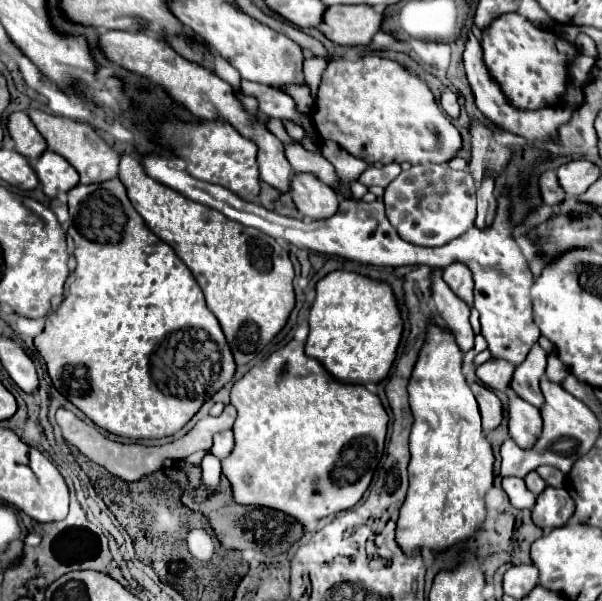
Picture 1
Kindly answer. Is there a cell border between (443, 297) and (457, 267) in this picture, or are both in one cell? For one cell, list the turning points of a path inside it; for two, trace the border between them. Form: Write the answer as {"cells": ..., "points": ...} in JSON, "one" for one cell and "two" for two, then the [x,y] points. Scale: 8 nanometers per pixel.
{"cells":"two","points":[[441,271],[444,282],[448,284],[448,286],[452,289],[452,292],[455,292],[456,296],[459,296],[460,300],[463,300],[470,307]]}

